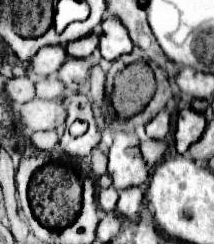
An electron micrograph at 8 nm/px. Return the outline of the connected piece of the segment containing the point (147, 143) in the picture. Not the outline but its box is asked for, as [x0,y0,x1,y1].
[141,139,167,167]

